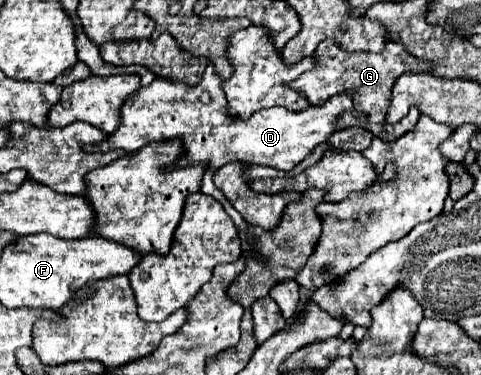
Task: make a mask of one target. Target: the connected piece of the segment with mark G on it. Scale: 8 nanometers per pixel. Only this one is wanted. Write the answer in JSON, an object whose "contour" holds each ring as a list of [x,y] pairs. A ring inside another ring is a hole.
{"contour":[[[325,39],[317,47],[313,57],[317,59],[317,67],[313,67],[313,71],[305,71],[299,79],[289,83],[289,87],[301,91],[305,99],[309,99],[309,105],[321,105],[337,93],[353,91],[353,111],[347,111],[345,115],[341,115],[341,119],[337,119],[337,131],[347,127],[363,127],[371,133],[377,133],[375,137],[379,137],[381,141],[393,141],[417,125],[419,111],[413,111],[415,115],[409,113],[395,125],[385,123],[385,115],[391,103],[391,87],[395,79],[403,73],[421,73],[429,69],[427,63],[421,63],[413,55],[409,55],[401,43],[387,43],[381,53],[349,53],[335,45],[331,39]],[[361,115],[365,117],[365,121],[361,119]]]}

